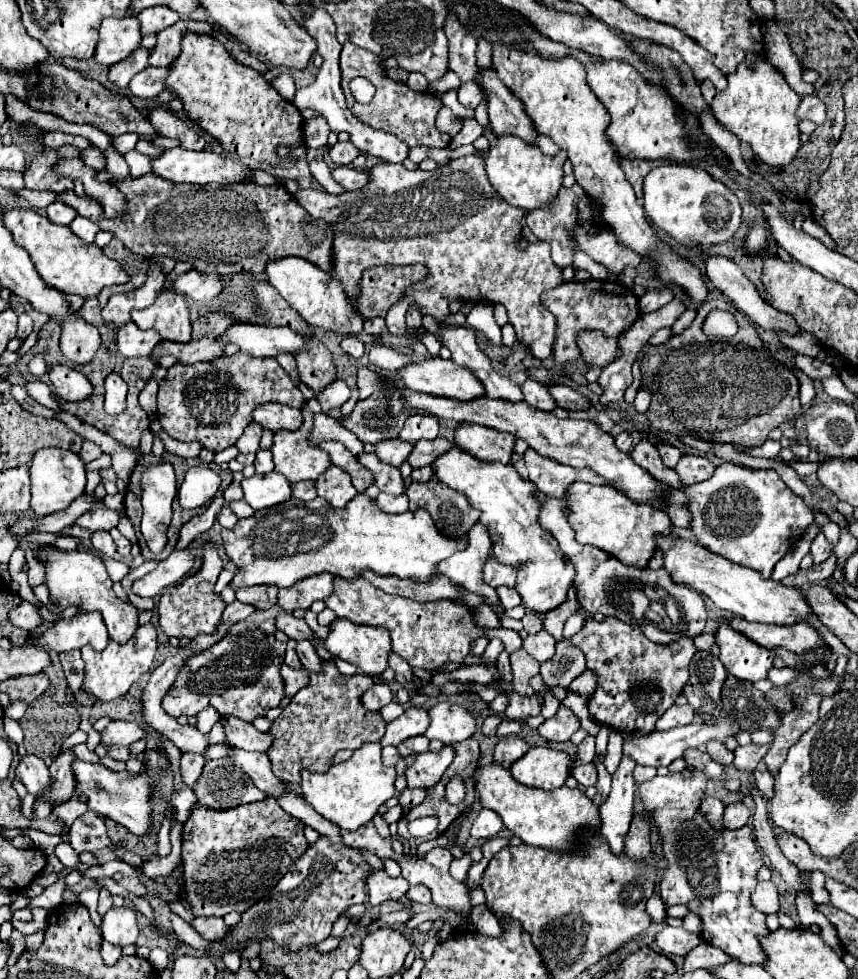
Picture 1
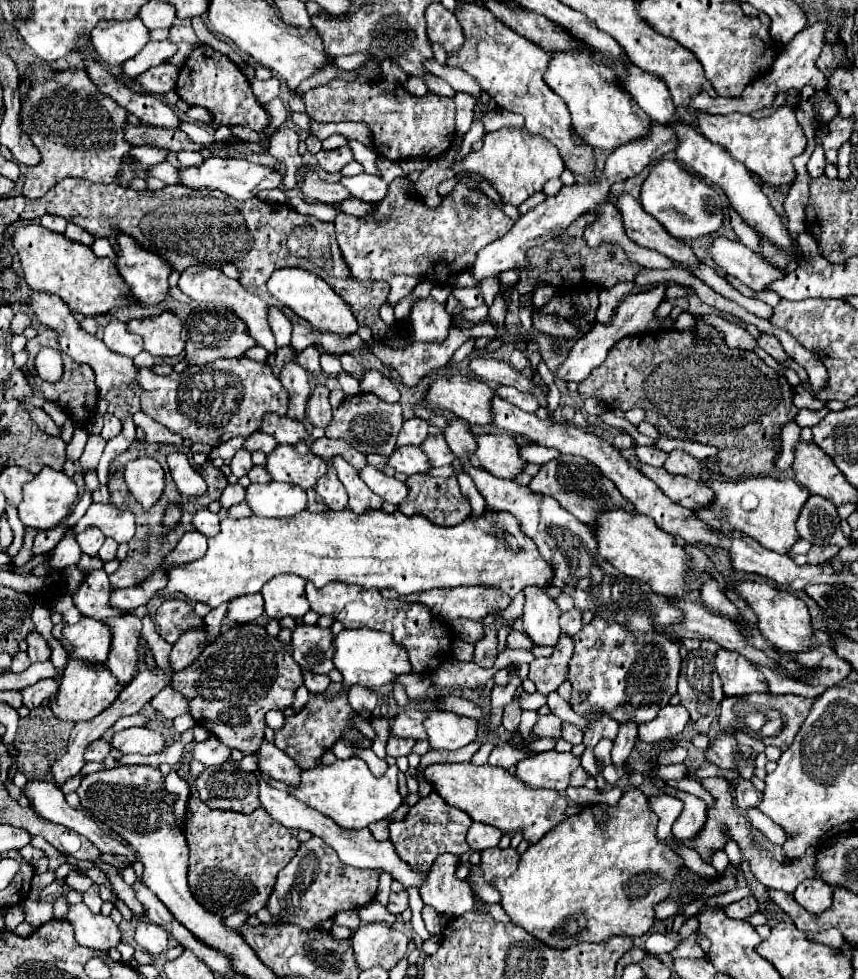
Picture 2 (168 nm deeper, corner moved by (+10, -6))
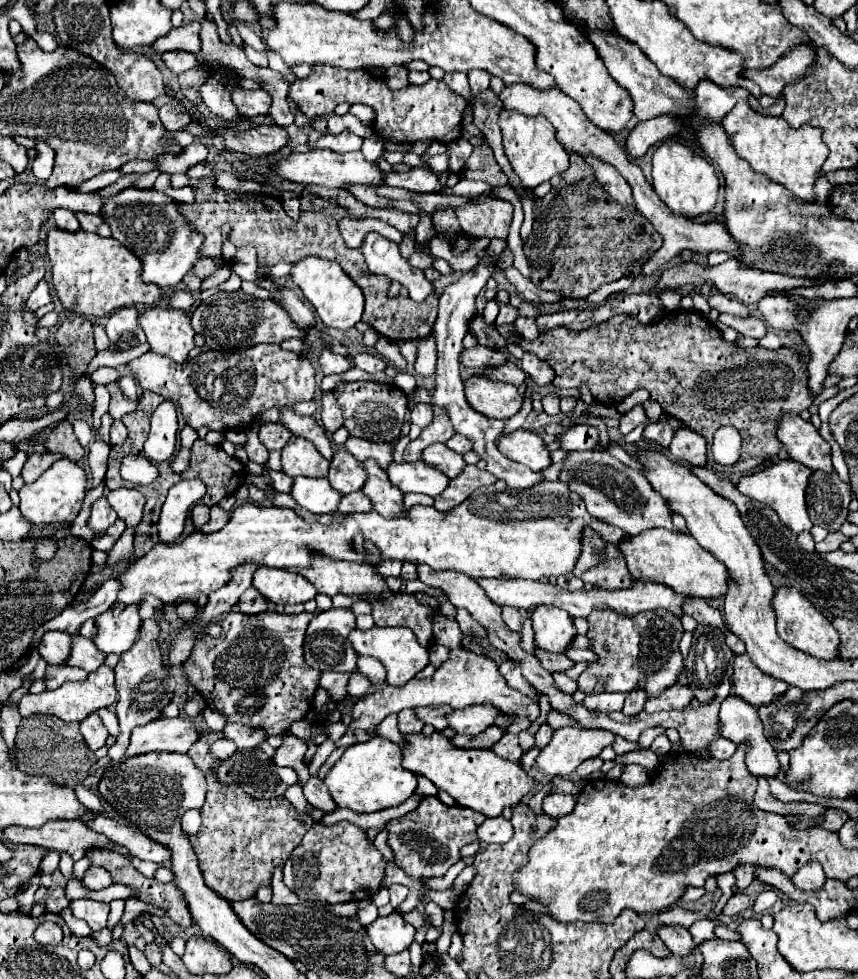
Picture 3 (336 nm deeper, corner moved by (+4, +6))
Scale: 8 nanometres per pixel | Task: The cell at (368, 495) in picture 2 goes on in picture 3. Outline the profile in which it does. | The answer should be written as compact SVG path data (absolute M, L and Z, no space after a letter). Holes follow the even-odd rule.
M374 459L364 461L364 469L368 473L364 493L372 499L374 509L384 517L404 517L404 493L390 483L386 471Z

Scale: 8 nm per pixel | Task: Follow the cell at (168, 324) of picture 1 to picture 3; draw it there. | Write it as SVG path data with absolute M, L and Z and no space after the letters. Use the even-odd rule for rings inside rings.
M150 307L140 313L140 327L148 339L150 351L166 355L176 363L188 359L194 347L194 329L186 311Z

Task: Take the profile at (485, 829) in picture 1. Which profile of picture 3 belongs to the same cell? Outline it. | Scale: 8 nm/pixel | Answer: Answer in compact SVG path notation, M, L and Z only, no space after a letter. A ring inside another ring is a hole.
M500 815L500 817L486 819L480 825L478 839L484 841L484 843L506 843L506 841L512 839L512 833L514 833L512 823Z

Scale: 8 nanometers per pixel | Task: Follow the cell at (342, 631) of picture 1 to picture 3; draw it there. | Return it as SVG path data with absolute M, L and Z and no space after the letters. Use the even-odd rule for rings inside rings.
M372 627L368 631L354 629L348 639L358 655L370 655L384 663L388 671L386 683L392 687L406 685L410 679L416 677L416 673L420 673L428 665L428 649L418 643L416 635L408 627Z

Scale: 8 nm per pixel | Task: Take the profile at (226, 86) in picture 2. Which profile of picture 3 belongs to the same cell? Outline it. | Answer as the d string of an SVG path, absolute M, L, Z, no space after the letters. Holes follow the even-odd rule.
M236 83L228 85L232 91L232 101L236 103L240 115L244 117L258 117L258 115L268 115L272 97L264 91L264 89L256 89L256 91L248 91L242 89Z

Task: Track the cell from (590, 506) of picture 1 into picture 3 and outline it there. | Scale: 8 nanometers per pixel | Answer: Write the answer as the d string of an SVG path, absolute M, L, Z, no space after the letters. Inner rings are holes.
M648 529L648 533L640 533L624 541L624 545L620 545L620 551L626 557L628 571L634 579L662 583L674 589L676 593L700 599L720 599L728 591L728 569L686 533L672 533L668 529Z

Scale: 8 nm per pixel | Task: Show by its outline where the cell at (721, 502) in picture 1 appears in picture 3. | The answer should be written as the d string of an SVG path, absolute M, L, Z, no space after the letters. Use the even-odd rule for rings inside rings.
M784 459L784 461L778 461L778 463L772 463L768 465L766 469L758 471L758 473L748 473L744 475L740 481L738 481L738 491L754 501L760 501L768 507L772 507L780 521L784 521L794 533L800 533L800 531L810 531L814 527L814 523L810 521L808 517L808 511L806 511L806 499L804 499L804 491L806 491L806 485L808 485L808 479L810 479L810 469L792 461L792 459Z

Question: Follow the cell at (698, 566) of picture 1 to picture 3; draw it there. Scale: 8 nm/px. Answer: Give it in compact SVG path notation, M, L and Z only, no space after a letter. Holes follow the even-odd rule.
M780 587L772 599L772 607L774 607L776 619L778 619L778 635L788 645L792 645L794 649L804 651L816 659L824 659L824 661L832 661L832 659L840 657L838 631L800 591L796 591L792 587Z

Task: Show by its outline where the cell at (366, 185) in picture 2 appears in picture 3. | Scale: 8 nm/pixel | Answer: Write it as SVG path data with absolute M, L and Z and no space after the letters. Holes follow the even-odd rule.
M414 167L406 173L386 173L386 185L418 193L440 193L444 189L438 181L438 175L430 173L424 167Z

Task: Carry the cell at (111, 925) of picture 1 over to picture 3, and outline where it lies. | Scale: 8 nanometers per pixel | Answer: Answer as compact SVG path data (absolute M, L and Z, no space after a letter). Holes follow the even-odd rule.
M76 899L70 901L70 911L76 919L84 919L92 931L100 931L106 927L106 919L108 919L108 903L98 903L92 899Z

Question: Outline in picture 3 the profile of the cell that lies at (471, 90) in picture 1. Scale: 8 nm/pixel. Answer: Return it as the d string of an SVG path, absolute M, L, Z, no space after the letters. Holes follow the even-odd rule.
M474 69L474 71L468 73L468 79L470 79L470 89L472 89L472 101L474 101L474 97L478 93L482 93L482 91L488 89L490 75L486 71L482 71L482 69Z

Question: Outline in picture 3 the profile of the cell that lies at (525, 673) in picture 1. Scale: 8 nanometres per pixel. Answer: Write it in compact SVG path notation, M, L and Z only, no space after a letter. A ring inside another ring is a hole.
M454 647L450 649L448 659L436 669L436 673L428 679L412 679L408 681L408 685L404 685L402 689L384 685L364 697L360 697L350 715L352 721L346 727L342 721L328 725L328 737L332 741L338 741L348 729L372 729L378 727L388 715L392 713L400 713L402 709L416 709L422 705L450 705L452 709L462 709L474 703L490 703L496 709L500 709L504 715L516 715L516 717L528 717L530 721L536 721L540 715L540 707L538 701L526 697L524 693L508 687L508 683L504 681L504 677L498 671L498 665L486 657L486 655L474 655L468 653L466 649Z

